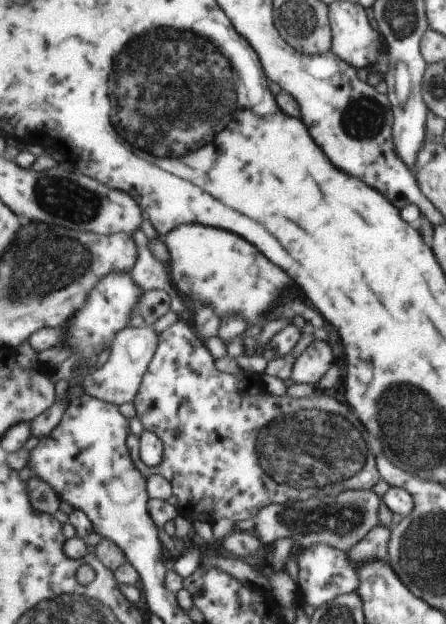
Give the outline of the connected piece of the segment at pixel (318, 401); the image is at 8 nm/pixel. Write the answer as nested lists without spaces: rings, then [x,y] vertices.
[[[180,320],[161,335],[159,351],[134,403],[137,408],[137,417],[143,422],[145,429],[154,432],[165,445],[163,462],[157,467],[148,467],[142,461],[139,435],[131,435],[129,447],[134,462],[137,463],[137,467],[146,478],[149,479],[155,474],[163,474],[173,484],[175,495],[179,499],[179,513],[192,519],[194,522],[202,521],[214,525],[224,519],[230,519],[234,522],[247,519],[256,520],[256,517],[270,505],[282,505],[299,500],[309,501],[313,496],[323,496],[324,494],[338,495],[349,490],[373,490],[381,480],[376,461],[374,461],[374,455],[372,455],[372,451],[368,449],[368,445],[366,445],[366,441],[362,437],[362,429],[358,427],[360,425],[358,417],[344,403],[336,401],[330,395],[323,395],[321,390],[318,390],[317,393],[308,398],[294,399],[292,395],[279,397],[268,391],[264,377],[264,373],[258,374],[242,370],[237,375],[232,375],[232,373],[222,373],[220,369],[216,369],[216,357],[206,349],[202,339],[196,335],[196,331],[186,321]]]

